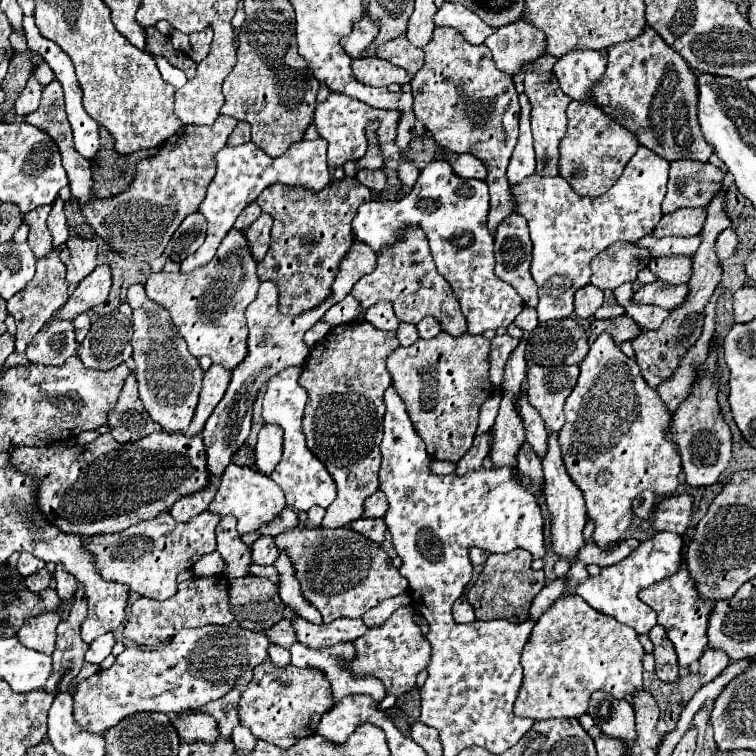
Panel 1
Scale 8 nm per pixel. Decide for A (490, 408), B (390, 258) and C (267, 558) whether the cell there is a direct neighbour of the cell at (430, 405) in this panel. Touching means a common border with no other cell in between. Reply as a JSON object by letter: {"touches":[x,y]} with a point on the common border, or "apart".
{"A":{"touches":[480,409]},"B":{"touches":[451,334]},"C":"apart"}

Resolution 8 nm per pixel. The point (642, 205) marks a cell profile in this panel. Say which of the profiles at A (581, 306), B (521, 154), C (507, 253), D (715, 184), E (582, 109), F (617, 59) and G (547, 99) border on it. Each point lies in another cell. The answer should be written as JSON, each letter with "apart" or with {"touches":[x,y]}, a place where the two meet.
{"A":{"touches":[574,295]},"B":{"touches":[522,179]},"C":{"touches":[531,255]},"D":{"touches":[665,190]},"E":{"touches":[603,192]},"F":{"touches":[655,153]},"G":{"touches":[546,176]}}

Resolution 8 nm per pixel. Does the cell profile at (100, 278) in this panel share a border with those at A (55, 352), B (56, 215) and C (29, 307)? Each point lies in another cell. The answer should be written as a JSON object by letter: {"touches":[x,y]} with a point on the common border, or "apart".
{"A":{"touches":[64,319]},"B":"apart","C":{"touches":[62,305]}}

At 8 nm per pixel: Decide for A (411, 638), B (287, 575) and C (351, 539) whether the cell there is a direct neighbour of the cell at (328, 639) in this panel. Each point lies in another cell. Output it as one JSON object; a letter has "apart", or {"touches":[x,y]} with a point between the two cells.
{"A":{"touches":[360,636]},"B":{"touches":[304,617]},"C":{"touches":[341,618]}}

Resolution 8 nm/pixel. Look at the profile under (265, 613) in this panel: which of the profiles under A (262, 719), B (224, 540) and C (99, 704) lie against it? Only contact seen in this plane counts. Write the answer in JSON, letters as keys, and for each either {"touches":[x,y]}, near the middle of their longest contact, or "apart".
{"A":"apart","B":{"touches":[239,577]},"C":{"touches":[248,628]}}

